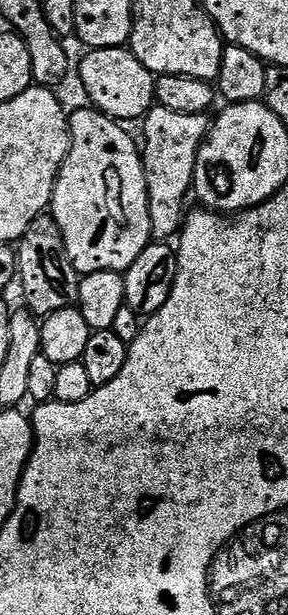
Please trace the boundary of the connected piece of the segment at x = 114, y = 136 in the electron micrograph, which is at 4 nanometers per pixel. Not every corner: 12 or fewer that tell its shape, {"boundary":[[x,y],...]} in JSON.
{"boundary":[[71,111],[53,189],[73,269],[125,273],[152,242],[140,148]]}

